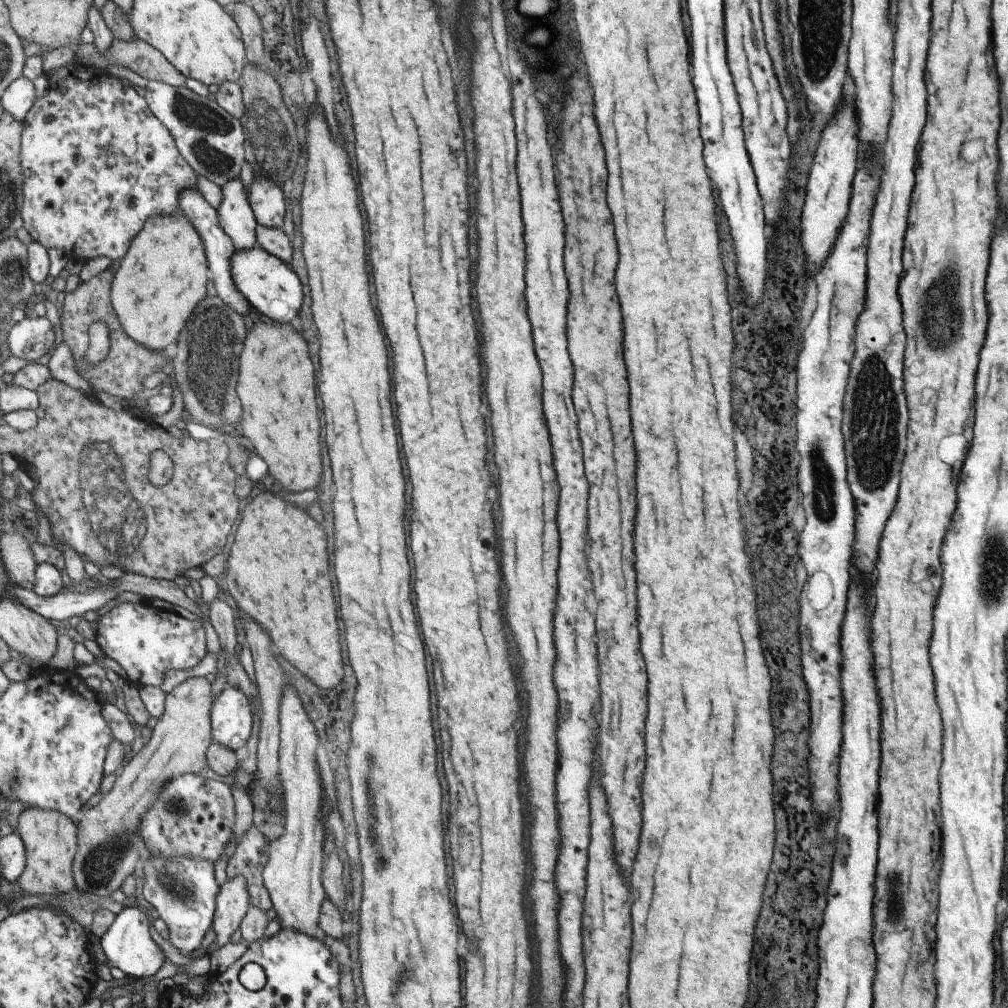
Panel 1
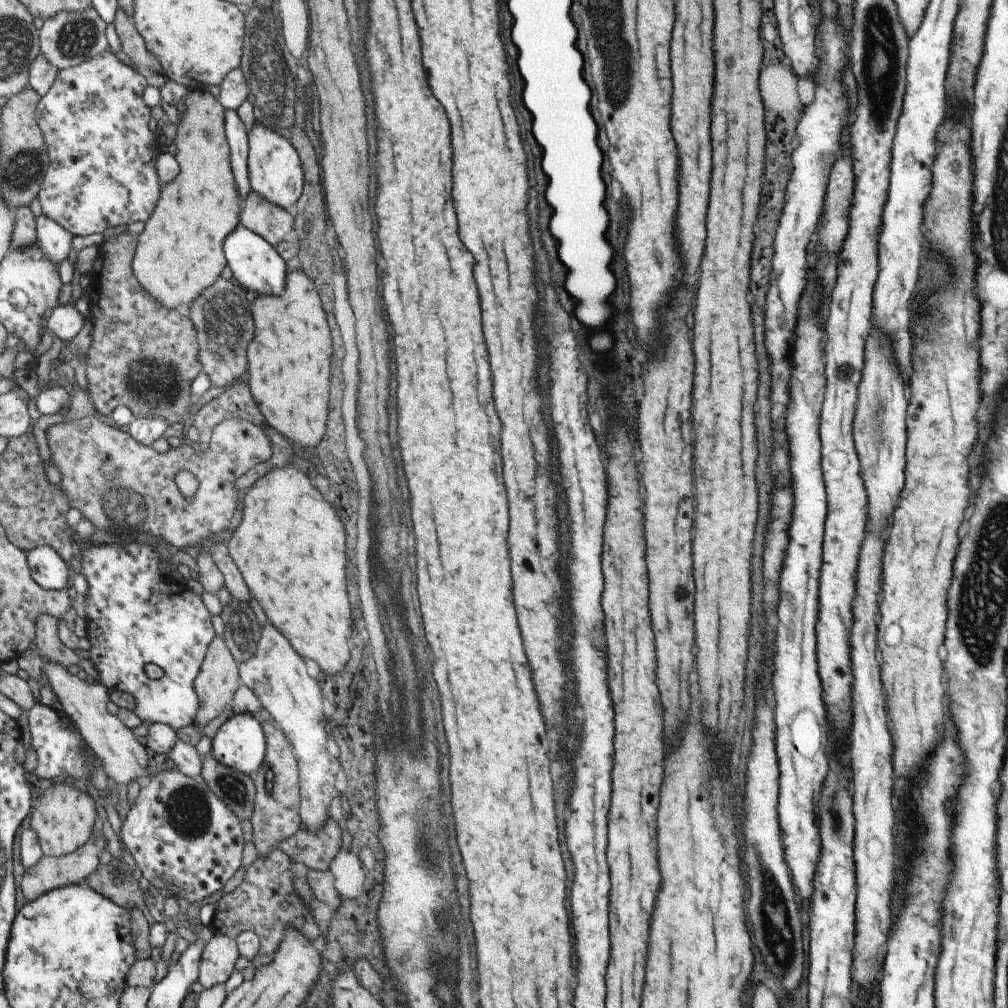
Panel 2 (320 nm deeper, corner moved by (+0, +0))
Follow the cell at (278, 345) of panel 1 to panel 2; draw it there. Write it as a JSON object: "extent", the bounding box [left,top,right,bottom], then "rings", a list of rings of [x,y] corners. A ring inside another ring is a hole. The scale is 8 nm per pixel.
{"extent":[249,269,331,446],"rings":[[[301,269],[286,270],[284,290],[279,296],[257,295],[253,300],[253,322],[257,322],[257,338],[249,342],[249,390],[261,406],[269,426],[279,434],[285,435],[290,442],[299,442],[303,446],[315,446],[323,432],[327,420],[327,400],[329,400],[329,360],[331,360],[331,336],[321,308],[321,300],[315,292],[315,286]]]}

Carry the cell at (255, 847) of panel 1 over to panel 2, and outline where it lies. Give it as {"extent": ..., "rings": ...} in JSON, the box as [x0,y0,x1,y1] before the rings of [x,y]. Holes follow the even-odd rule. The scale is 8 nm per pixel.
{"extent":[212,848,320,970],"rings":[[[279,848],[271,851],[264,859],[254,858],[245,868],[241,883],[233,890],[221,895],[215,903],[215,920],[212,924],[214,936],[231,936],[250,931],[258,936],[260,942],[257,954],[252,958],[254,970],[268,965],[274,956],[278,944],[282,941],[283,928],[293,926],[311,943],[320,939],[319,929],[312,912],[306,909],[292,887],[295,872],[292,860]]]}

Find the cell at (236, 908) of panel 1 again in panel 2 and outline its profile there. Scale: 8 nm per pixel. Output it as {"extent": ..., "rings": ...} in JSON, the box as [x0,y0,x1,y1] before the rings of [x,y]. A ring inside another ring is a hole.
{"extent":[199,936,237,989],"rings":[[[213,936],[207,940],[200,964],[199,983],[203,989],[223,984],[237,960],[236,942],[231,936]]]}

